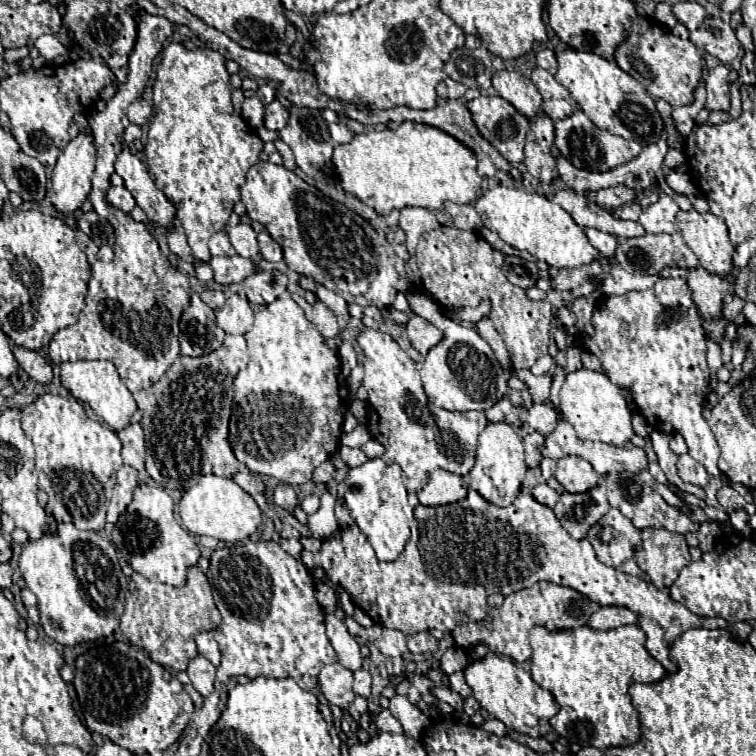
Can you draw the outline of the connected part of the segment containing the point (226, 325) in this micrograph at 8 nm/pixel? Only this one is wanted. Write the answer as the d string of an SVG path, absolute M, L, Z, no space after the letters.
M237 293L227 297L227 303L215 311L217 325L229 335L245 335L253 325L253 311L245 297Z

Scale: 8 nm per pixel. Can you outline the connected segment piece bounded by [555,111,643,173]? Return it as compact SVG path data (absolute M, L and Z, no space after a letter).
M575 111L571 117L563 119L563 121L555 121L555 145L559 147L561 155L571 161L577 169L585 169L585 171L609 171L615 169L617 165L623 165L625 161L631 161L633 157L637 157L641 153L641 145L635 141L627 141L619 135L611 135L609 131L601 131L597 129L583 111Z

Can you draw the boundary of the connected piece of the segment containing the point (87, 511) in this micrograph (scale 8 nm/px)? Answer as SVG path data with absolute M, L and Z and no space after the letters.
M41 395L21 413L21 427L35 447L35 469L39 473L39 489L47 491L49 507L57 499L65 505L77 529L101 531L113 491L113 481L121 461L121 441L115 431L89 419L83 407L73 399L59 395Z

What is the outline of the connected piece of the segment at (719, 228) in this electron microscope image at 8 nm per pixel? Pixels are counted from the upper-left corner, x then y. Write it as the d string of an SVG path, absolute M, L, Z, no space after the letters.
M691 209L677 213L675 225L689 249L697 255L701 267L717 277L727 277L733 271L731 255L735 247L729 241L725 221L713 213L697 213Z

